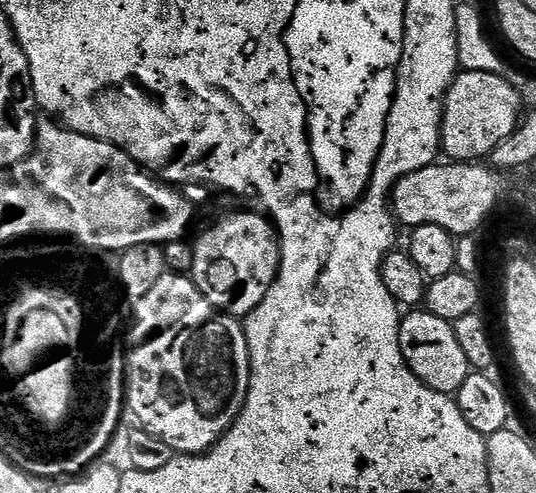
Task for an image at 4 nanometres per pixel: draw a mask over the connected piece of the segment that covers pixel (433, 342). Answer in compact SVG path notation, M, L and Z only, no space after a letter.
M424 308L414 309L402 317L399 348L411 372L415 372L415 376L419 376L419 380L423 380L427 388L440 394L456 395L457 390L463 388L463 380L467 380L467 376L471 373L467 355L459 345L459 340L455 340L453 324L439 316L431 316Z

